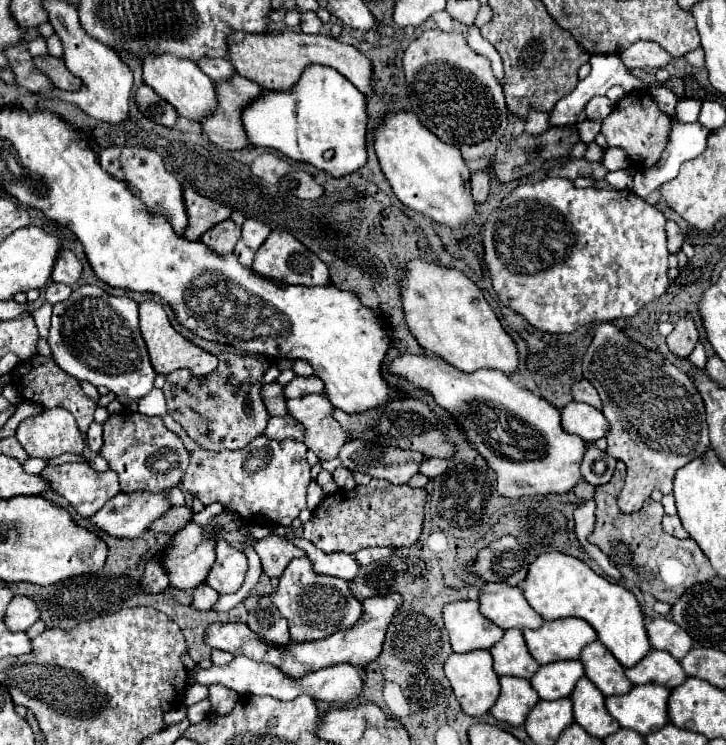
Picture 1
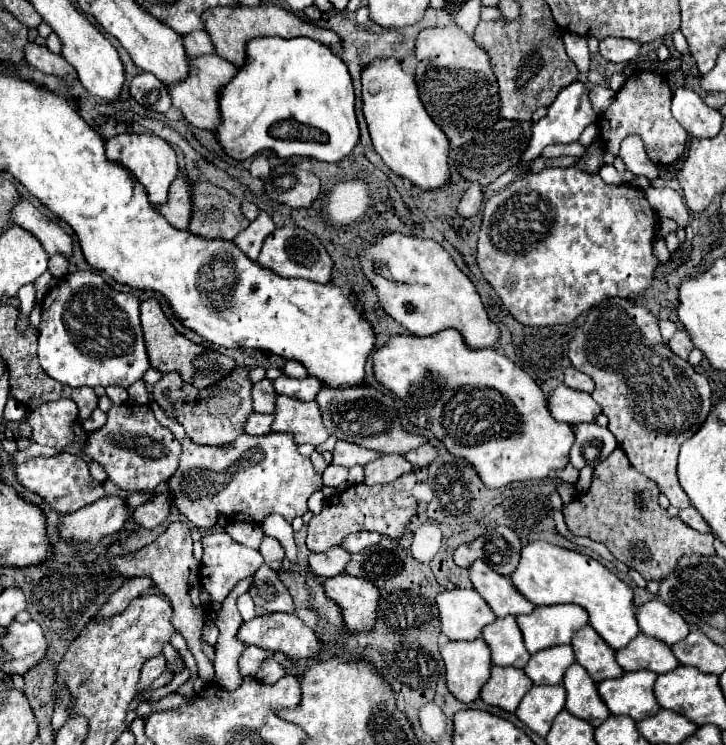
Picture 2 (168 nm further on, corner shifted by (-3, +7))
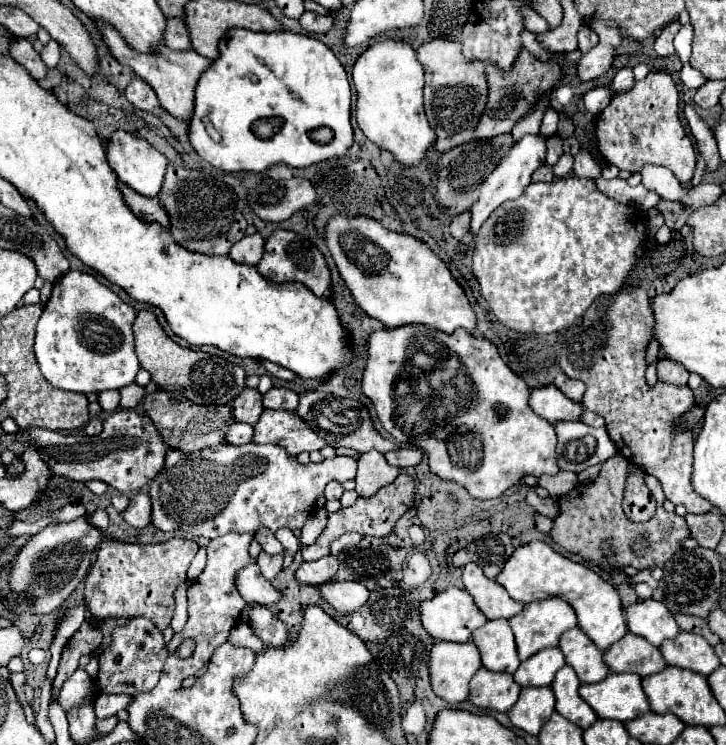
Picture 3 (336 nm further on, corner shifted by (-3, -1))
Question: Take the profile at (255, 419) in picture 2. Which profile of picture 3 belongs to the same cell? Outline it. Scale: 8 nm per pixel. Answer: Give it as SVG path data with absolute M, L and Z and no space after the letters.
M234 423L232 429L228 431L228 443L234 443L234 445L248 445L252 443L252 425L248 423Z

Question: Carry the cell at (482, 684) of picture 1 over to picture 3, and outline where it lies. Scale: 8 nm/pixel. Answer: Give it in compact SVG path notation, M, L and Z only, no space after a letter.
M440 641L434 643L428 665L434 693L448 703L462 703L468 699L468 683L482 667L482 659L472 641Z

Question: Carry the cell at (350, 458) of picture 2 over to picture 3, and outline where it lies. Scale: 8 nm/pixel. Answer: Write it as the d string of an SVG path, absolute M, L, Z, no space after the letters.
M224 443L224 445L218 445L218 447L212 447L212 449L202 449L200 453L182 453L178 449L168 449L166 453L166 463L164 463L164 469L160 471L160 477L152 479L150 483L150 497L152 497L152 525L162 529L162 531L174 531L174 529L180 529L196 539L216 539L216 537L222 537L224 533L254 533L262 527L270 529L270 531L276 531L280 527L288 527L288 529L300 529L306 519L314 513L316 509L316 499L320 495L324 495L324 487L328 483L328 479L336 479L336 481L348 481L348 479L354 479L356 477L356 459L350 457L350 455L342 455L342 457L334 457L334 459L326 459L322 461L324 465L332 465L332 477L324 477L324 473L320 473L320 469L316 465L320 463L308 463L308 465L302 465L296 457L288 455L284 447L280 445L256 445L256 443L248 443L248 445L242 445L242 447L236 447L236 445L230 445L230 443Z

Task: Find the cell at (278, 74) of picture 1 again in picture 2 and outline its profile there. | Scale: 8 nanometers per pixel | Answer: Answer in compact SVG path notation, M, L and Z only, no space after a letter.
M262 3L258 7L242 7L242 5L238 5L238 7L214 7L214 9L206 9L202 13L202 17L204 17L204 29L212 39L216 55L220 55L222 59L230 61L236 67L240 67L246 59L244 47L246 47L246 41L250 41L250 37L274 37L274 35L280 35L286 39L308 37L308 39L316 39L316 41L328 45L328 47L340 45L340 37L336 33L322 29L322 27L316 27L308 21L302 21L294 13L290 13L278 5L270 5L270 3Z

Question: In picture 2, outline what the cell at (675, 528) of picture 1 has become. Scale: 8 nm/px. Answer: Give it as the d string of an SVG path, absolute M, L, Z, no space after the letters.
M688 507L688 509L680 511L680 515L678 515L678 517L680 517L686 525L690 525L692 529L696 529L696 531L700 531L700 533L710 533L708 523L704 521L704 517L700 517L700 513L696 513L696 509Z

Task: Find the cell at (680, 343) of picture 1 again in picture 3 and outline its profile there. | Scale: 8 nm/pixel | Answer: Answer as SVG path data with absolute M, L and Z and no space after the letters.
M662 359L658 363L658 379L674 383L674 385L686 385L688 369L682 363L676 363L676 361L670 361L670 359Z

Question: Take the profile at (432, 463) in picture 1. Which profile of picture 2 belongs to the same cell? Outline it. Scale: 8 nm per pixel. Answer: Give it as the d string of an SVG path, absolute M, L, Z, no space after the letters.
M424 443L424 445L408 451L404 457L406 457L414 467L428 467L428 465L436 459L436 449L434 449L432 445Z

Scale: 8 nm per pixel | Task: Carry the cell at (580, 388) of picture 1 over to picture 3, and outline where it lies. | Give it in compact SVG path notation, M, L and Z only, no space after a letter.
M558 373L556 375L556 379L554 379L554 385L566 395L566 397L570 397L572 401L582 401L582 397L584 397L584 391L586 391L586 383L584 381L578 381L578 379L570 379L570 377L566 377L564 373Z

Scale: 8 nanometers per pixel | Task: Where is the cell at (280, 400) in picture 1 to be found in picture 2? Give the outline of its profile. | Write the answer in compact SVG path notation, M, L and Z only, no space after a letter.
M262 379L260 383L252 385L252 407L256 413L272 413L274 399L276 399L276 391L272 387L272 381Z

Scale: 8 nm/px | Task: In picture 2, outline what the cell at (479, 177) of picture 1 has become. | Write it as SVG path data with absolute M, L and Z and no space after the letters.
M472 183L470 189L464 193L462 201L458 203L458 215L468 219L474 217L482 207L482 187L478 183Z

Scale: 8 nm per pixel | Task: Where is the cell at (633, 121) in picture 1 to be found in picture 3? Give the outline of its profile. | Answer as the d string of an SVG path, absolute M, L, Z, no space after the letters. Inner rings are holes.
M650 71L642 81L636 81L630 91L616 93L608 109L604 109L604 113L600 113L600 117L595 119L594 123L600 153L608 163L616 165L618 169L628 169L630 173L634 173L634 171L640 171L644 163L652 163L652 165L668 167L680 183L686 183L692 179L696 169L696 147L692 139L686 137L686 131L678 119L678 89L668 73ZM632 139L638 139L638 143L632 145Z

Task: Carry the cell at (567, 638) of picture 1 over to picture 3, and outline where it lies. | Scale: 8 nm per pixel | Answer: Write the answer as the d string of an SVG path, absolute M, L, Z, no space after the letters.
M552 597L548 601L534 601L532 605L524 605L524 611L510 619L510 627L516 637L516 649L518 649L518 655L522 661L526 661L528 657L532 657L534 653L538 653L546 647L558 647L562 633L576 627L576 625L578 625L576 611L566 601L560 601L560 597L556 597L556 599Z

